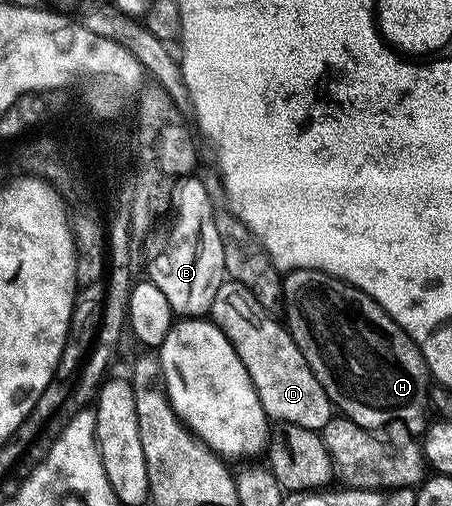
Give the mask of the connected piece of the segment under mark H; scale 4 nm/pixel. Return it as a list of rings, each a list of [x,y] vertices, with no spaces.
[[[293,269],[283,278],[283,310],[282,317],[286,322],[286,328],[290,336],[294,339],[294,343],[302,351],[302,355],[306,359],[306,363],[314,371],[314,375],[318,379],[318,383],[322,383],[322,387],[326,391],[326,395],[332,400],[333,406],[349,421],[358,423],[358,427],[363,429],[372,429],[372,417],[377,417],[380,423],[396,422],[406,426],[414,435],[420,435],[427,430],[430,424],[428,411],[430,412],[430,374],[428,365],[424,361],[424,356],[420,353],[419,346],[415,345],[410,339],[410,335],[406,335],[406,331],[402,331],[402,327],[398,327],[398,323],[394,323],[394,319],[390,319],[390,315],[386,315],[386,311],[374,299],[370,299],[370,295],[366,295],[358,287],[347,285],[339,277],[332,277],[328,273],[324,273],[321,269]]]

